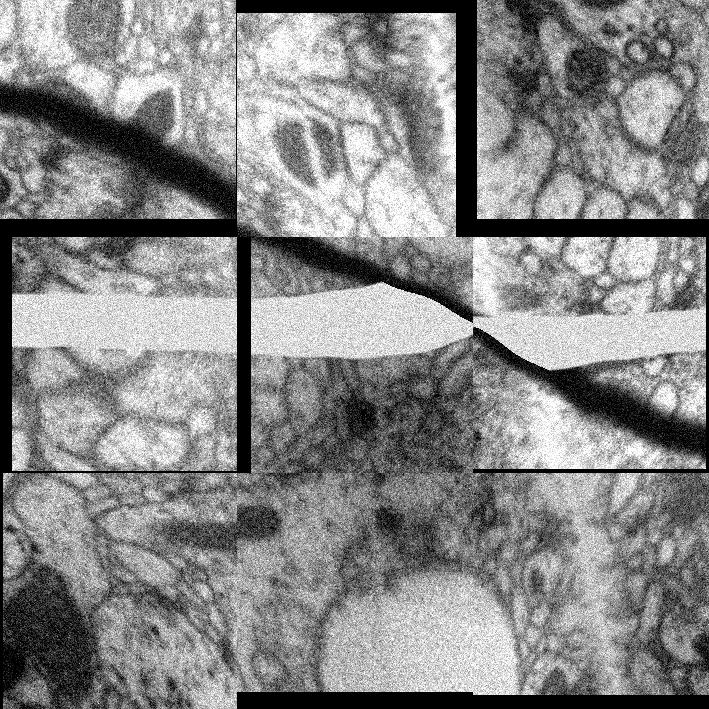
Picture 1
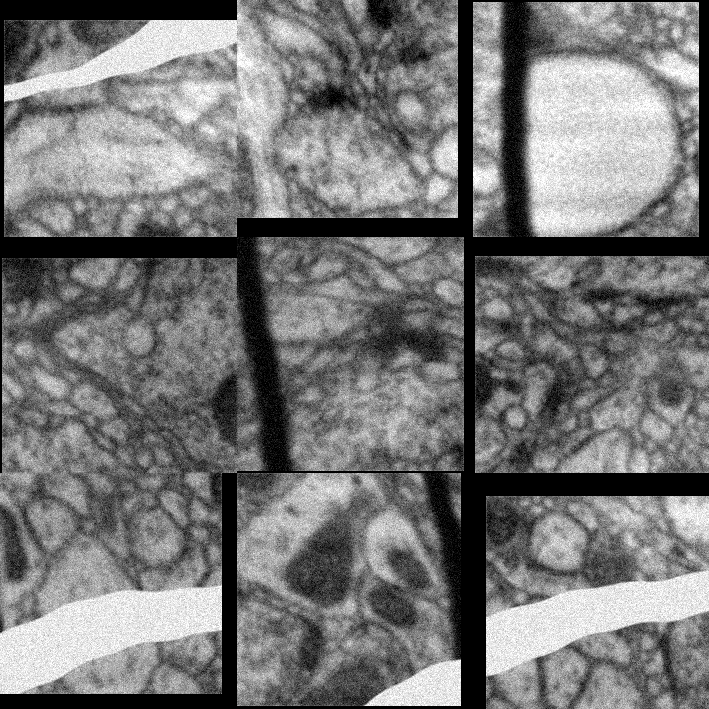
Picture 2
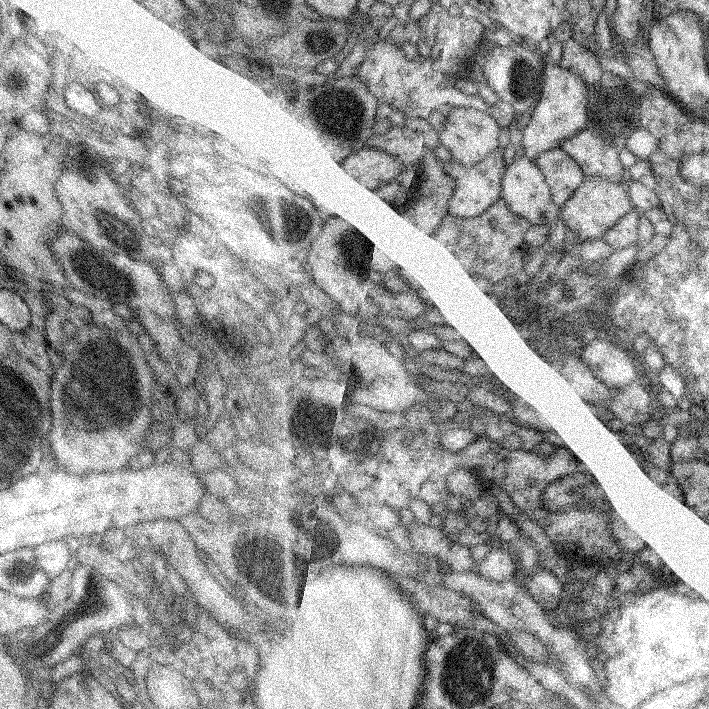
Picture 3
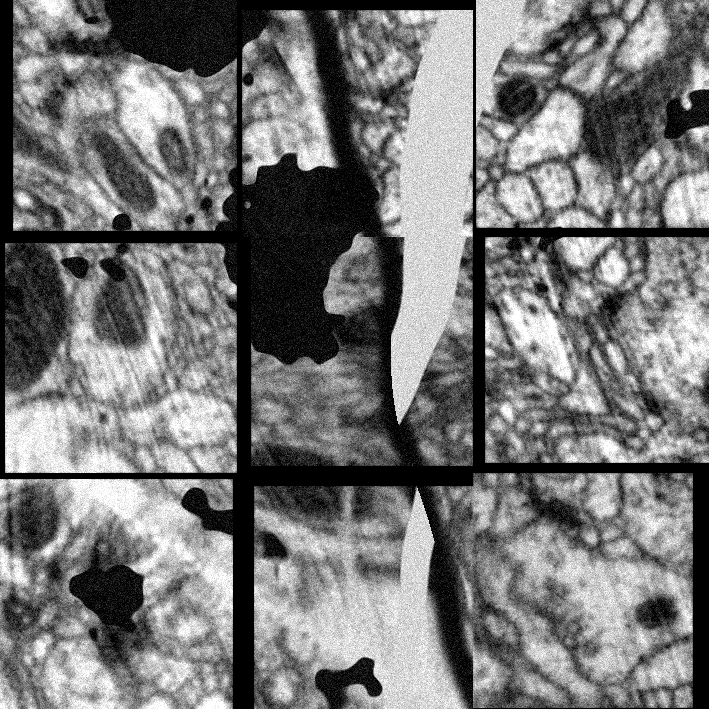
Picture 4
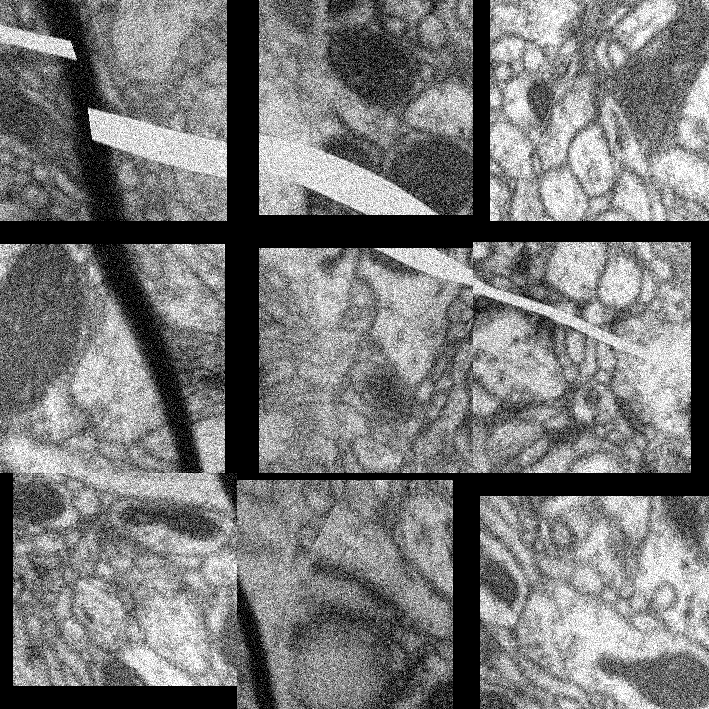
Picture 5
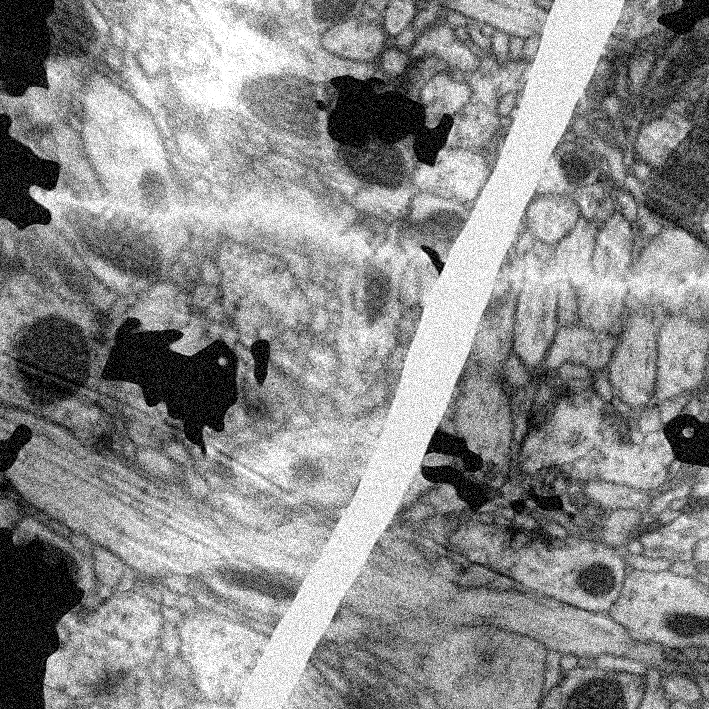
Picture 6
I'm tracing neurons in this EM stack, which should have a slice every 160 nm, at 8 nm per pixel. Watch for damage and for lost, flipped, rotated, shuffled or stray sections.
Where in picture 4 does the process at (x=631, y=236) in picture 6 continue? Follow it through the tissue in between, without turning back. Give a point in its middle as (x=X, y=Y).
(x=556, y=182)

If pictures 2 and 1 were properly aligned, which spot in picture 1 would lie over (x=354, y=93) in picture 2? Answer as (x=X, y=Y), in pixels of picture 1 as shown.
(x=175, y=596)

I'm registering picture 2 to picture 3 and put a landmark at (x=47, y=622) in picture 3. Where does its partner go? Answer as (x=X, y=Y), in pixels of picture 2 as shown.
(x=302, y=42)

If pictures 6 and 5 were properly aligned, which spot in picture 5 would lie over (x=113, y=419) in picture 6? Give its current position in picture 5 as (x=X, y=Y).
(x=96, y=397)

